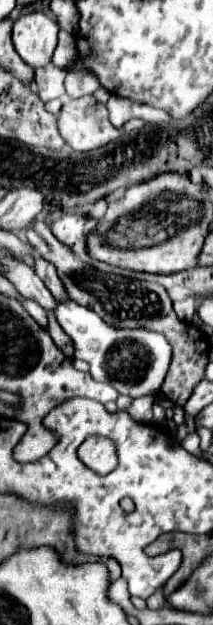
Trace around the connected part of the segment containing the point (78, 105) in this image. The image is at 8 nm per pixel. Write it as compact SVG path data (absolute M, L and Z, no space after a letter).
M84 96L78 100L70 100L62 106L60 110L60 118L58 118L58 130L62 134L62 138L66 140L68 146L72 146L78 152L90 152L90 150L98 150L114 140L120 138L120 130L114 128L108 120L108 110L106 106L98 104L92 96Z

